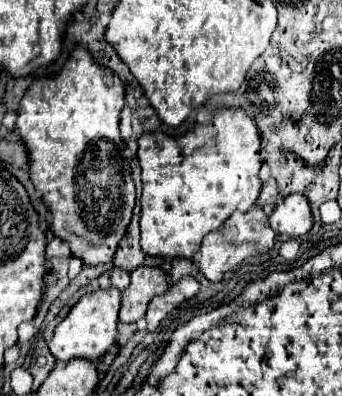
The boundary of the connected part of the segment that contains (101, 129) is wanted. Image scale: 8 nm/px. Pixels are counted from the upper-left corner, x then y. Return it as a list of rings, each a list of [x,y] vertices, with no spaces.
[[[76,47],[70,55],[70,59],[66,61],[66,65],[62,67],[62,71],[54,77],[42,77],[42,79],[36,79],[22,103],[20,103],[20,113],[18,113],[18,121],[16,121],[16,127],[18,127],[18,133],[20,133],[20,141],[26,145],[26,151],[28,151],[28,171],[30,171],[30,179],[36,187],[36,191],[42,193],[42,201],[48,205],[50,209],[50,215],[52,215],[52,221],[50,221],[50,231],[66,241],[70,245],[70,253],[74,257],[80,257],[84,261],[84,265],[104,265],[104,263],[110,263],[114,253],[116,253],[116,247],[120,243],[120,239],[126,235],[126,229],[130,225],[130,219],[132,219],[132,209],[134,209],[134,199],[136,199],[136,189],[134,189],[134,181],[132,181],[132,173],[130,173],[130,167],[128,167],[128,161],[124,157],[124,141],[120,137],[120,129],[118,129],[118,123],[120,123],[120,111],[124,107],[124,85],[122,81],[112,73],[112,69],[108,67],[102,67],[100,63],[94,61],[94,57],[84,49],[84,47]]]

